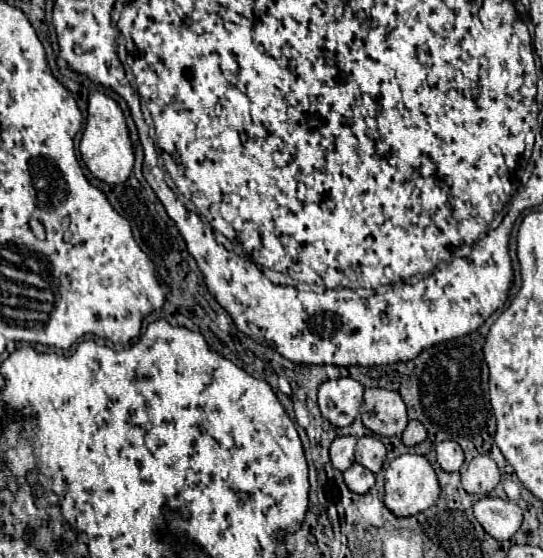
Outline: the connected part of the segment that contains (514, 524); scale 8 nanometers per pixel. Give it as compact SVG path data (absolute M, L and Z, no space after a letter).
M489 496L473 504L473 514L485 532L497 540L509 540L523 520L523 512L515 502Z

